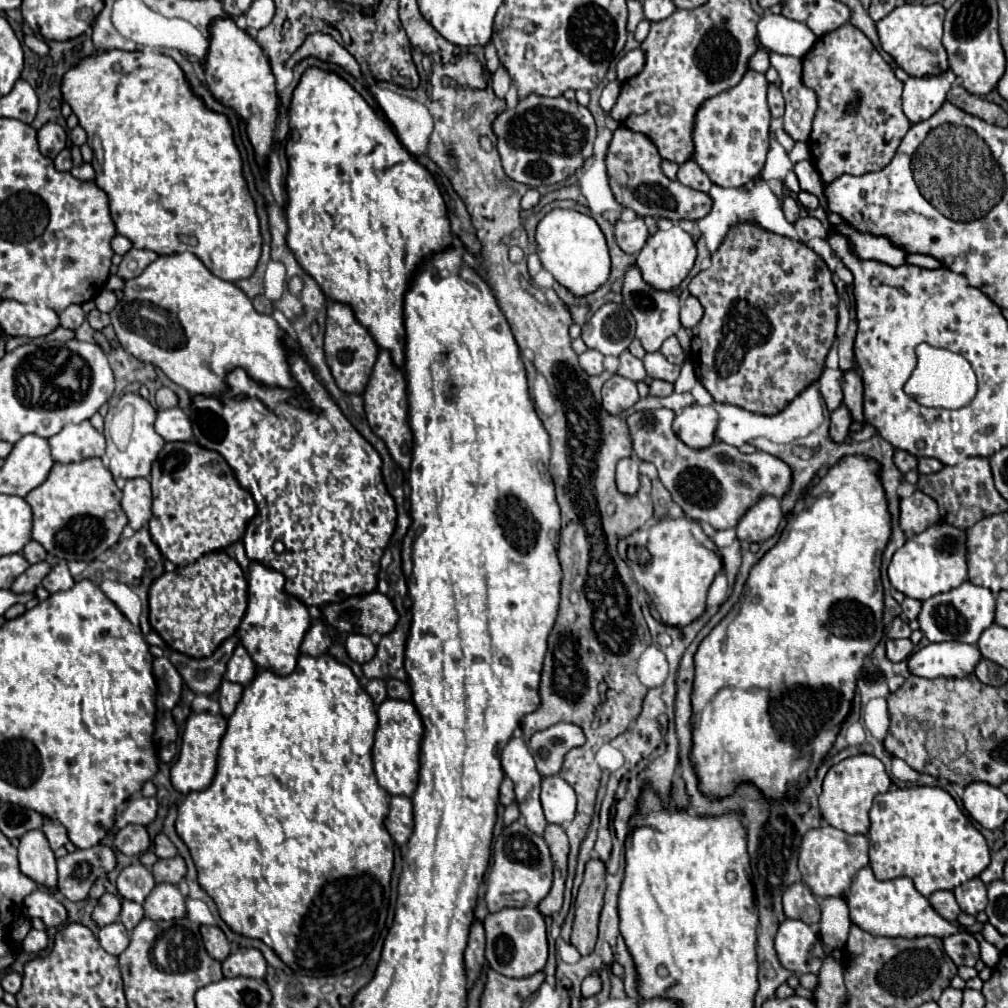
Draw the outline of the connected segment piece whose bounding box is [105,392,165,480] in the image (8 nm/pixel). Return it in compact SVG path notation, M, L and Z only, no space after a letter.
M125 392L117 406L113 410L121 410L121 406L125 404L133 404L135 406L135 422L133 422L133 434L131 434L131 442L127 446L125 452L119 452L115 446L107 446L105 458L109 458L109 470L113 474L113 478L139 478L139 476L149 476L151 474L151 464L157 458L157 454L161 452L165 440L155 432L153 422L157 418L157 408L151 406L151 402L147 398L143 398L139 392Z

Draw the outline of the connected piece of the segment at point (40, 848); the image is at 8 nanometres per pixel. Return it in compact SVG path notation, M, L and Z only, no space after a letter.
M41 830L27 832L19 842L19 868L39 884L57 886L57 866L53 850Z

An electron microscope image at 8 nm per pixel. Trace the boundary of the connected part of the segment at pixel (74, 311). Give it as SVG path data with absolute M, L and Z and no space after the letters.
M71 304L67 310L63 310L59 314L59 320L61 320L61 326L63 328L69 328L69 330L77 330L83 320L85 320L85 312L81 310L79 304Z

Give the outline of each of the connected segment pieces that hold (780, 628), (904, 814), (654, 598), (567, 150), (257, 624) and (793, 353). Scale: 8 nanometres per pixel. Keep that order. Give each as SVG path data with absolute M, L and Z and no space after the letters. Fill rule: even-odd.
M859 454L841 458L835 466L829 466L825 476L811 488L805 498L805 506L795 512L789 520L789 526L783 530L779 542L751 568L749 578L745 582L745 590L739 602L731 608L731 612L721 620L717 628L709 632L709 636L699 644L695 654L695 682L693 682L693 752L691 760L699 774L699 788L703 794L713 798L723 798L735 790L741 782L753 782L767 798L795 798L801 786L807 784L807 778L801 778L803 772L809 772L809 780L815 774L819 762L833 746L835 736L849 714L851 700L855 694L855 682L861 674L865 658L879 644L883 636L883 586L879 586L879 568L883 550L891 538L891 514L887 508L885 490L881 484L879 462L871 462L871 458L859 458ZM713 632L723 632L723 636L711 636Z
M911 786L897 788L875 796L870 812L869 865L877 880L891 880L907 876L915 882L915 888L923 896L931 896L937 890L953 890L959 884L979 876L989 866L989 848L983 834L973 822L959 810L953 796L935 786Z
M663 518L649 528L641 528L631 534L631 542L647 546L651 552L651 562L647 566L635 566L633 578L645 588L648 595L650 613L663 624L687 626L705 612L707 590L717 572L721 572L721 558L709 550L715 548L713 540L703 532L703 528L687 518Z
M529 94L527 98L521 98L515 108L505 110L495 118L493 132L497 136L497 150L505 174L515 182L537 188L569 178L593 154L597 128L585 106L565 100L563 96L539 98L537 94Z
M251 562L247 584L249 584L249 606L239 626L239 638L259 668L271 668L273 672L283 676L291 674L297 664L303 636L311 626L309 610L297 598L289 598L283 592L285 576L277 570L271 570L269 566Z
M737 224L729 230L727 238L723 240L723 244L719 246L719 250L711 256L711 266L703 272L699 272L691 282L689 282L689 292L693 296L699 298L699 302L705 308L705 314L701 318L701 322L693 328L693 344L691 344L691 362L695 366L695 374L697 380L709 390L709 394L715 398L715 402L725 402L725 404L735 404L741 406L749 412L757 412L757 414L777 414L781 412L801 390L805 390L809 384L813 384L815 380L819 380L823 366L825 366L825 356L835 340L835 326L837 326L837 306L839 306L839 298L837 298L837 290L833 284L833 274L827 268L825 260L815 254L807 244L799 242L799 240L791 240L791 238L783 238L779 234L761 230L759 226L753 224Z

